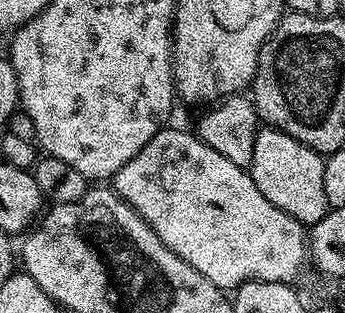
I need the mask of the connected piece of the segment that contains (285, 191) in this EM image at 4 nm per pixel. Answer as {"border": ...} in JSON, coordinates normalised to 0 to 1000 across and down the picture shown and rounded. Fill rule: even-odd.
{"border":[[[794,403],[748,412],[739,435],[739,486],[728,486],[719,556],[739,575],[739,601],[797,652],[832,690],[843,690],[875,722],[910,722],[933,690],[954,681],[948,623],[936,617],[936,524],[942,505],[916,492],[890,460],[867,460],[855,435],[803,415]]]}

